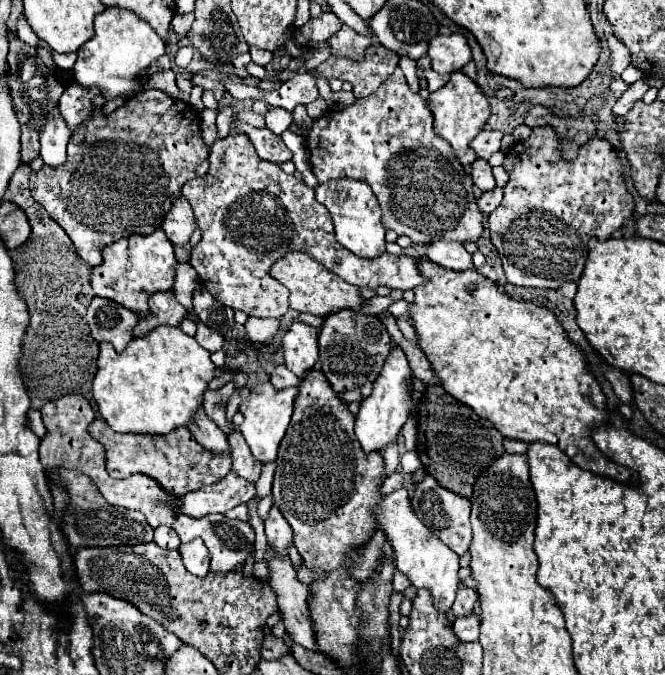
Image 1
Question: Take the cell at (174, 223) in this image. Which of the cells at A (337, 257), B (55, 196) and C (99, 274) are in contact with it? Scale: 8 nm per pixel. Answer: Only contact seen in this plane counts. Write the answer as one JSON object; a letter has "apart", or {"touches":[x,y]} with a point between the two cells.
{"A":{"touches":[191,208]},"B":{"touches":[169,211]},"C":{"touches":[167,236]}}

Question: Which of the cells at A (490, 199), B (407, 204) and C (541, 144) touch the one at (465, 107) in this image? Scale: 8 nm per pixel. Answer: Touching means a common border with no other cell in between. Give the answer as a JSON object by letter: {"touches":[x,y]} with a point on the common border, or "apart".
{"A":"apart","B":{"touches":[442,136]},"C":"apart"}

